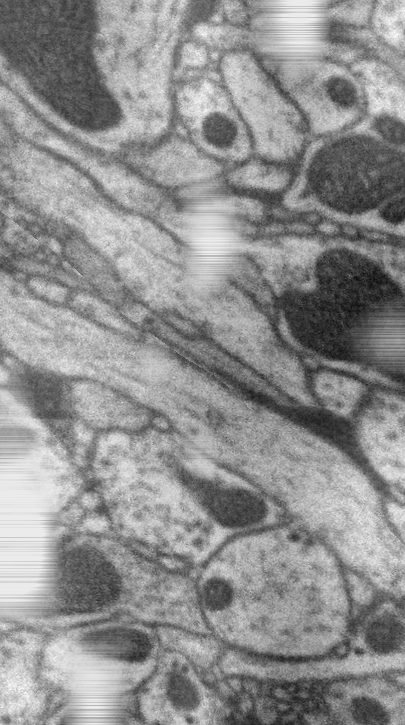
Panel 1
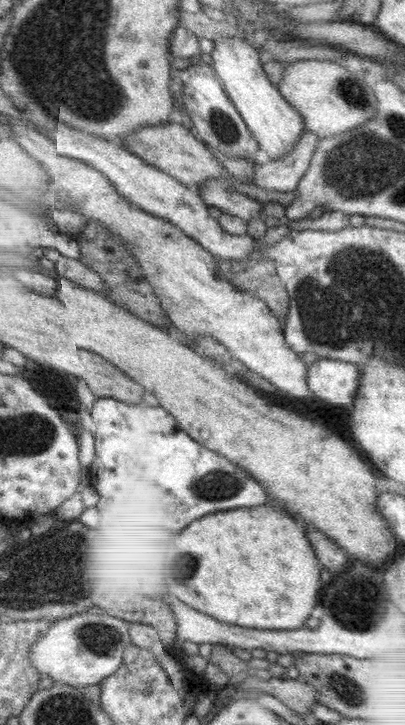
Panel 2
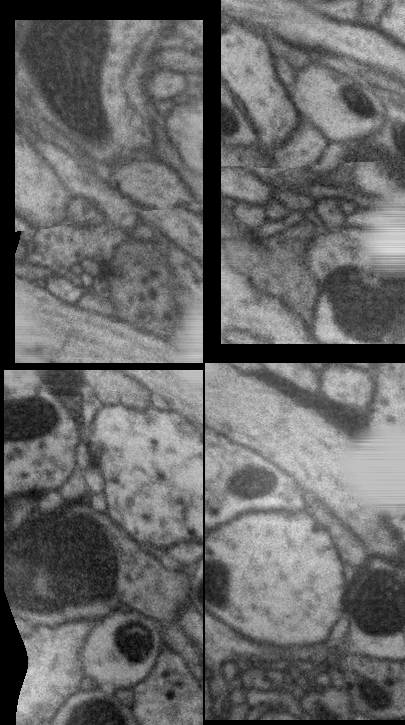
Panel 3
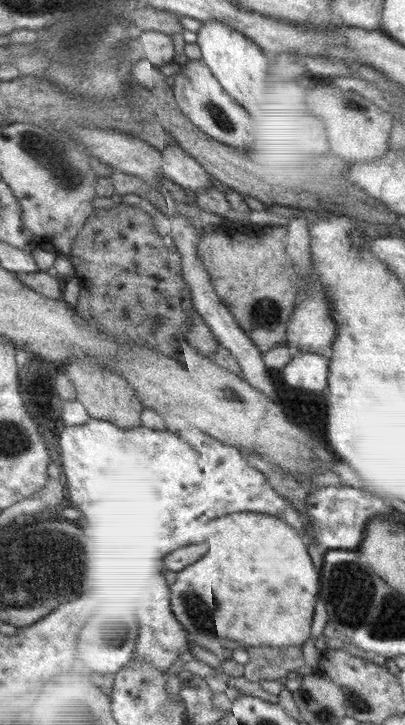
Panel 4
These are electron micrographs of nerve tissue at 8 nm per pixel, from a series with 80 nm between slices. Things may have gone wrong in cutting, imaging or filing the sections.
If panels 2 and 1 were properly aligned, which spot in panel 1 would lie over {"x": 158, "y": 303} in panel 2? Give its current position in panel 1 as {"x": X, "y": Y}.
{"x": 132, "y": 296}

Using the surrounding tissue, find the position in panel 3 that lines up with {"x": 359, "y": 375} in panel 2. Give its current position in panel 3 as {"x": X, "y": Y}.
{"x": 386, "y": 390}

